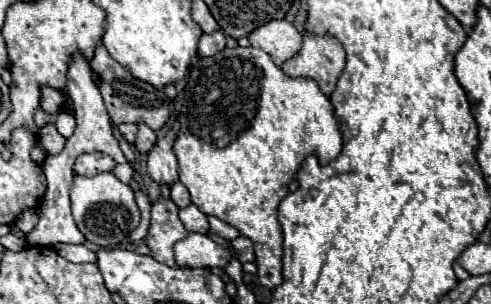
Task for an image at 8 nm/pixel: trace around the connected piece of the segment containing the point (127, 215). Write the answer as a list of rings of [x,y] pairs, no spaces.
[[[99,173],[95,177],[73,177],[71,211],[77,229],[99,247],[113,247],[123,241],[139,225],[139,209],[135,205],[133,189],[121,183],[113,173]]]

